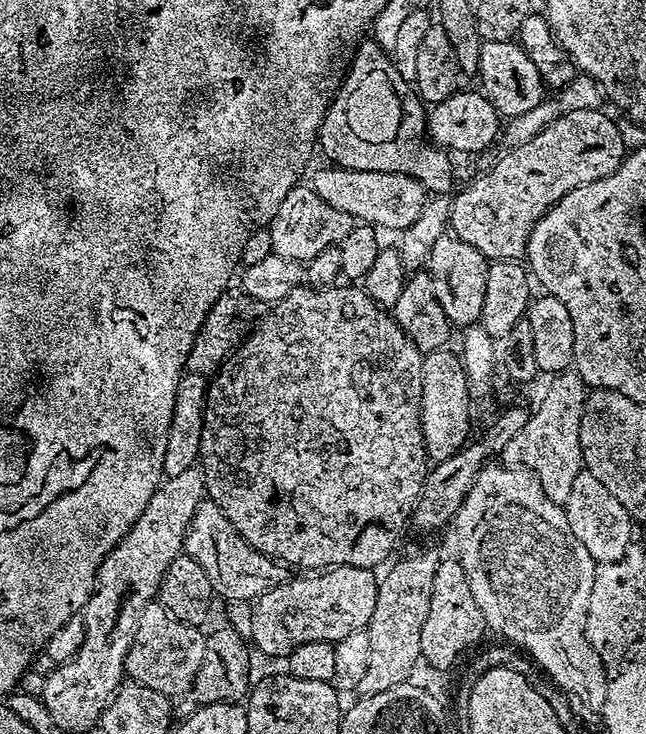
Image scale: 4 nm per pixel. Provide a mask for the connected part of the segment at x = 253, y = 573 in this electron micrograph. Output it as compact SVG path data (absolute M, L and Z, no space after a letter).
M204 499L184 536L183 551L198 566L202 566L206 578L210 578L210 586L217 597L224 600L248 600L255 602L262 594L277 588L285 579L286 568L279 560L271 560L266 554L254 550L234 526L220 513L214 502Z

